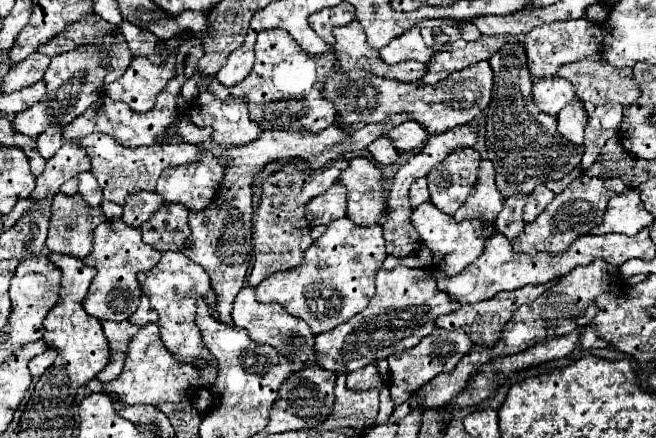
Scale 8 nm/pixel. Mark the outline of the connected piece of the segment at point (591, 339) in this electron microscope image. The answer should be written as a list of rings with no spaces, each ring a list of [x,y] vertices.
[[[586,325],[584,331],[580,333],[580,341],[584,349],[592,349],[592,347],[610,347],[610,343],[604,343],[604,339],[598,337],[596,325]]]

